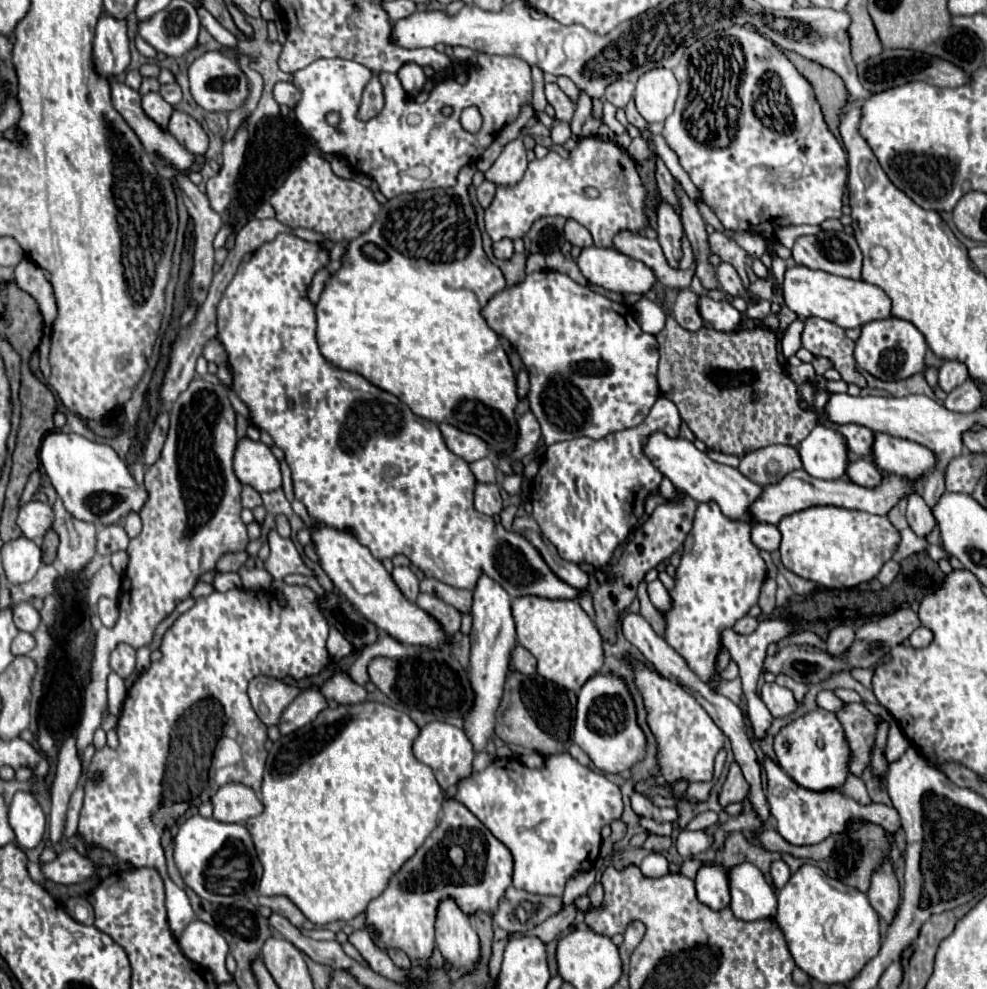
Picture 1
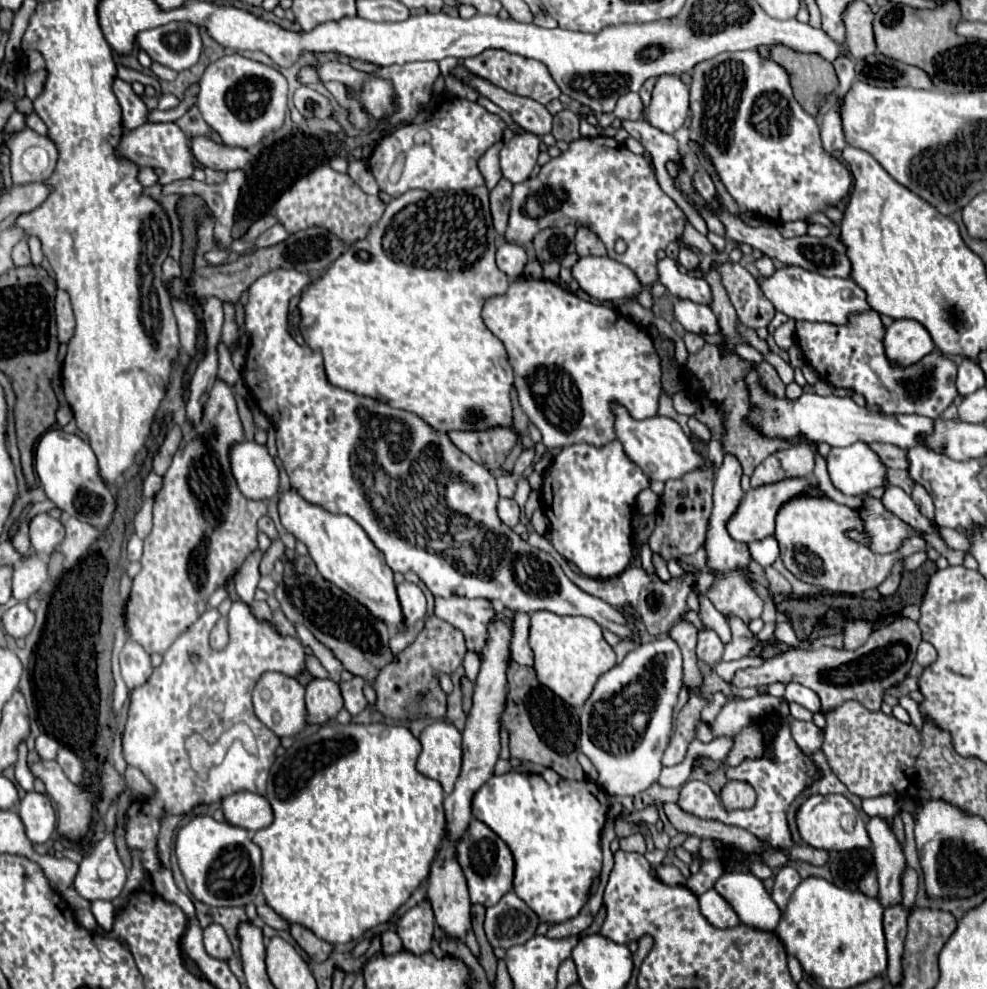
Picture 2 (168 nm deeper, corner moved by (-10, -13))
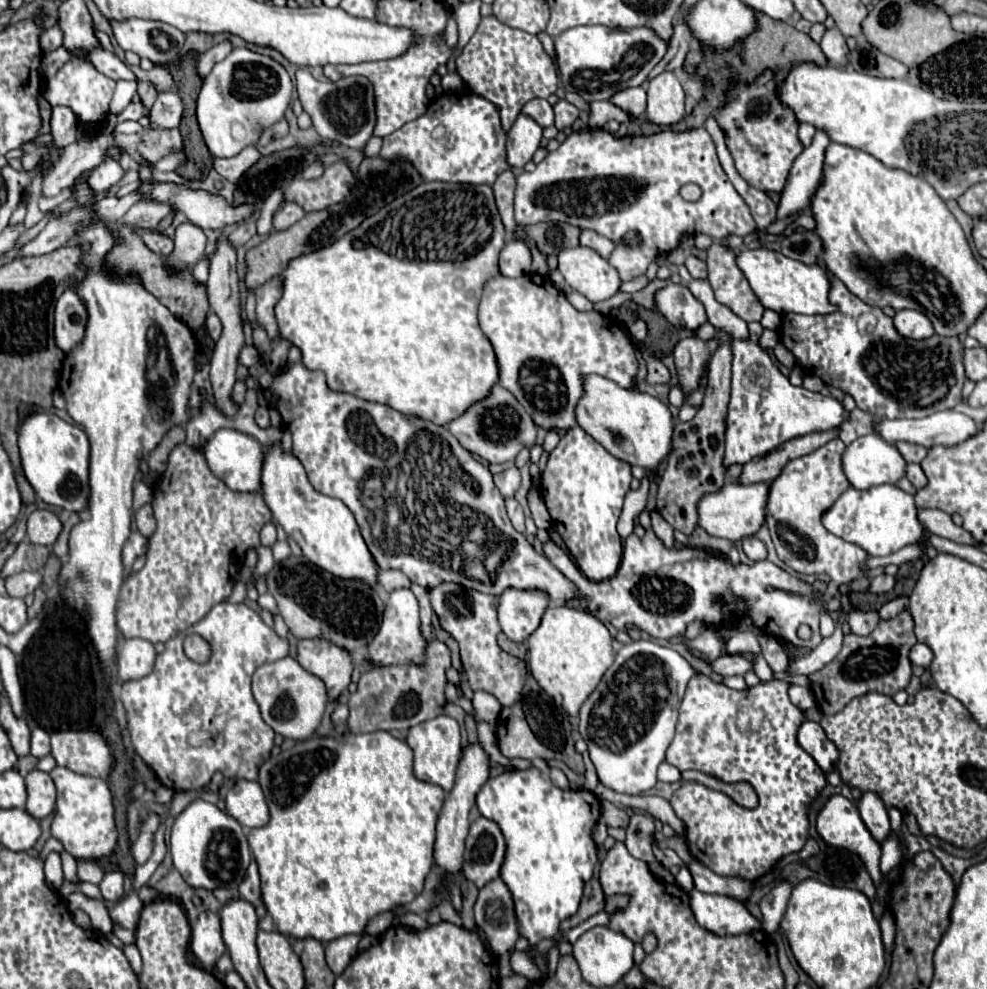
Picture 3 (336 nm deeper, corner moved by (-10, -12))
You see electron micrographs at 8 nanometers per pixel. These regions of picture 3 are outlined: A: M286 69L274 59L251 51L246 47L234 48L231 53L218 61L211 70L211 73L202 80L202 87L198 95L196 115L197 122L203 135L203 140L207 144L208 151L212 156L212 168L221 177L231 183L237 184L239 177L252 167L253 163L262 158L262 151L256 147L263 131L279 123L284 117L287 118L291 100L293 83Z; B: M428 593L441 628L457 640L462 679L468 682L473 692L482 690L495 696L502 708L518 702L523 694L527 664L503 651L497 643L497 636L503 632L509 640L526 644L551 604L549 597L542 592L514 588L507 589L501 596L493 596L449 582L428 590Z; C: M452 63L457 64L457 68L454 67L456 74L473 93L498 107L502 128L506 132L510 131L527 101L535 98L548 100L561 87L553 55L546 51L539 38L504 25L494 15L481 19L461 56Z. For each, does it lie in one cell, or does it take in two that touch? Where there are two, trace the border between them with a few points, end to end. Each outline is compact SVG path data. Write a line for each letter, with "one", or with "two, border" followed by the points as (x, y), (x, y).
A: two, border (255, 146), (245, 146), (232, 156), (212, 157)
B: two, border (498, 596), (497, 621), (502, 631)
C: one

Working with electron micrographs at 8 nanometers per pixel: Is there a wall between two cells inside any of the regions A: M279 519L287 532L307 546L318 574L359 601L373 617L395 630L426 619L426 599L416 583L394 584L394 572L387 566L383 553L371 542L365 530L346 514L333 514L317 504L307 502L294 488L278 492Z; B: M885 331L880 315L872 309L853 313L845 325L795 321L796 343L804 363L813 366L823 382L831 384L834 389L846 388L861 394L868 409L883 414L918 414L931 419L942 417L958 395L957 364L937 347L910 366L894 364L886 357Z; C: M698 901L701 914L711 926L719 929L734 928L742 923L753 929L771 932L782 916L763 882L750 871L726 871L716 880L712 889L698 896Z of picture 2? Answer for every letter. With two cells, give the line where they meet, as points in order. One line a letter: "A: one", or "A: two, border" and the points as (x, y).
A: two, border (396, 585), (396, 596), (403, 621), (406, 624)
B: one
C: two, border (712, 889), (727, 902), (740, 922)

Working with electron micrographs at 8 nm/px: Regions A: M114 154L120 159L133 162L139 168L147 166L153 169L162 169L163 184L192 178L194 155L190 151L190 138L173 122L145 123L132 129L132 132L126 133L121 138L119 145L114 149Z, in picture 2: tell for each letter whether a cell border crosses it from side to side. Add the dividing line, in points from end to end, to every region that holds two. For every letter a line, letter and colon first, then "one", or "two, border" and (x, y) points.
A: one

